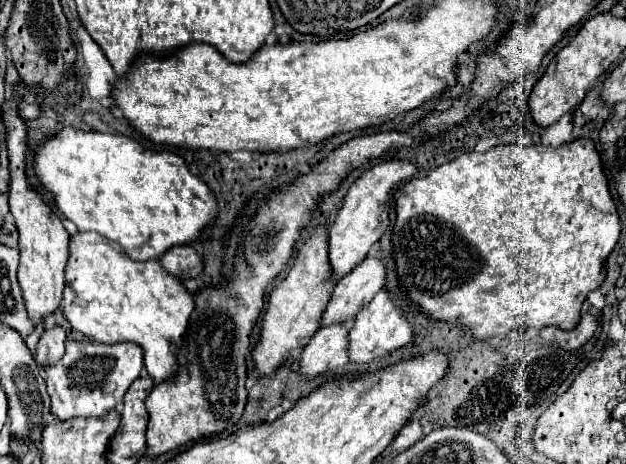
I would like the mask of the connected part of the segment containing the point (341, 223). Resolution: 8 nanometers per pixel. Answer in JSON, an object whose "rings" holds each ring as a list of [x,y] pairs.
{"rings":[[[393,159],[393,161],[381,161],[367,169],[347,191],[343,207],[333,221],[333,227],[329,229],[329,259],[331,267],[335,271],[335,277],[347,275],[353,267],[357,267],[371,247],[383,237],[387,225],[389,225],[389,193],[391,189],[417,173],[419,165],[405,159]]]}

